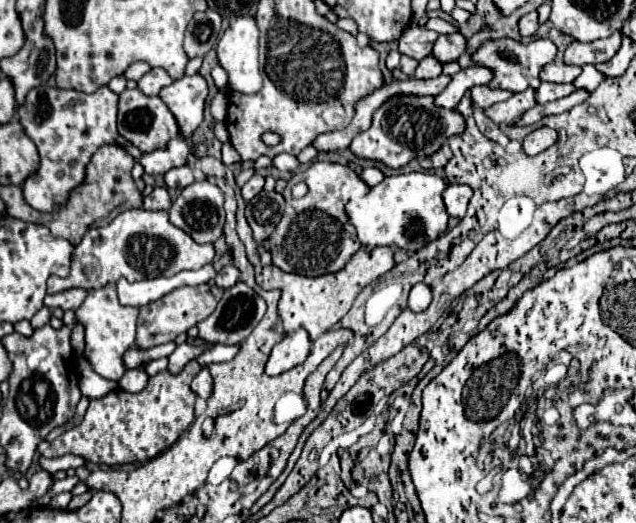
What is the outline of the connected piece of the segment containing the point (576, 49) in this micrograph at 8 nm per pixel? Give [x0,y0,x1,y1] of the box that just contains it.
[564,32,620,66]

